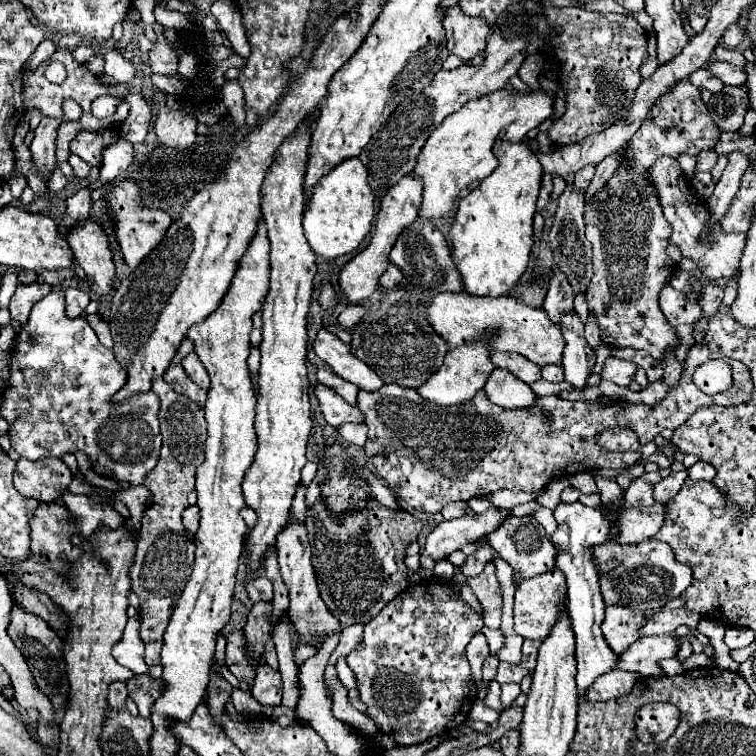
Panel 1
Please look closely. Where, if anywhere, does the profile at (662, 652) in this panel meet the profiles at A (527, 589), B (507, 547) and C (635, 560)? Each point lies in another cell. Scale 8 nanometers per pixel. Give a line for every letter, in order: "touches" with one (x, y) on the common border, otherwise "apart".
A: apart
B: apart
C: apart

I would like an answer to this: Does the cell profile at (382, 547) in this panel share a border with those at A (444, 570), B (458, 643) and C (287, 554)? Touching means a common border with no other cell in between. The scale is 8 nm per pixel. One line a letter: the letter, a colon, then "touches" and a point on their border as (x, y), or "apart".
A: apart
B: touches (386, 604)
C: touches (316, 579)

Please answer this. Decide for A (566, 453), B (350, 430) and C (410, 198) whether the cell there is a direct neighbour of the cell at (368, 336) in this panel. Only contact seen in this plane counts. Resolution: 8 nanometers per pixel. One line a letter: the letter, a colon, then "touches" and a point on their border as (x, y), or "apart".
A: touches (400, 385)
B: apart
C: touches (397, 238)

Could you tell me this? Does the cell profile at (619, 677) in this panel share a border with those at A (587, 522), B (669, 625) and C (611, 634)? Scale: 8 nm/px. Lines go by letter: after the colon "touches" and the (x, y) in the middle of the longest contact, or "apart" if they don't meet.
A: touches (595, 680)
B: apart
C: apart

